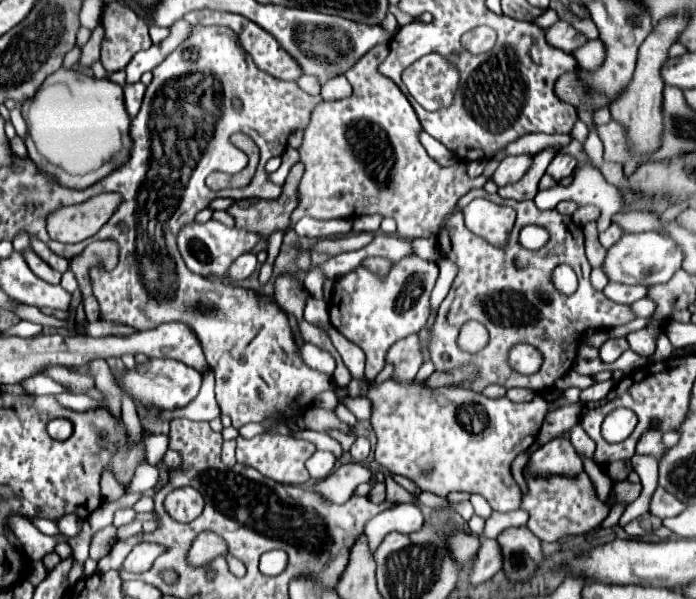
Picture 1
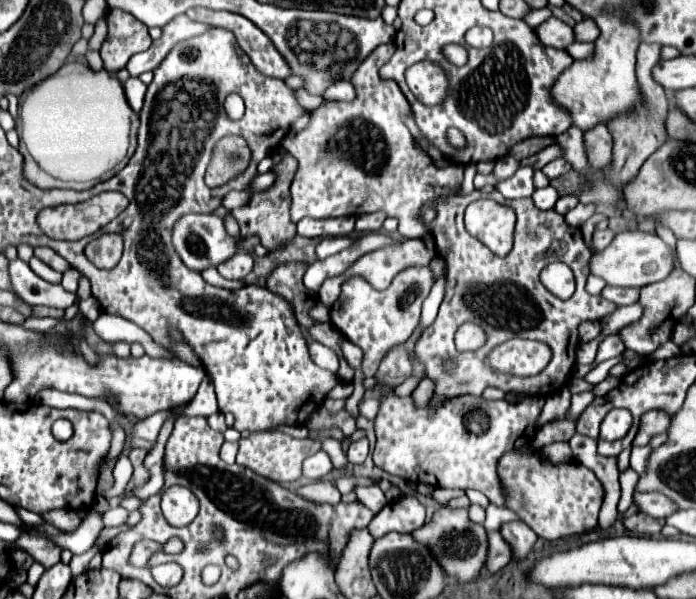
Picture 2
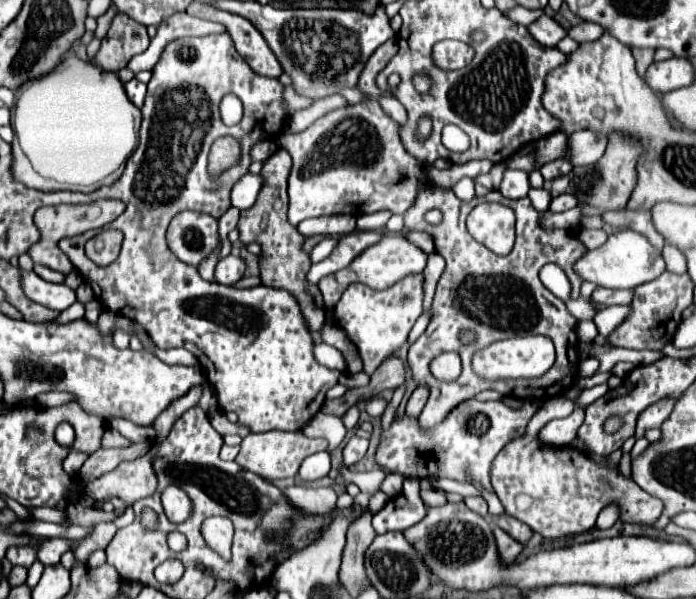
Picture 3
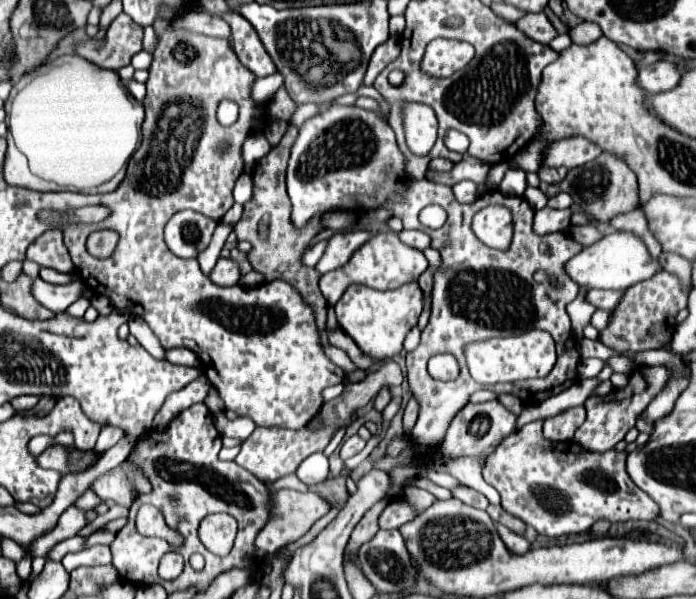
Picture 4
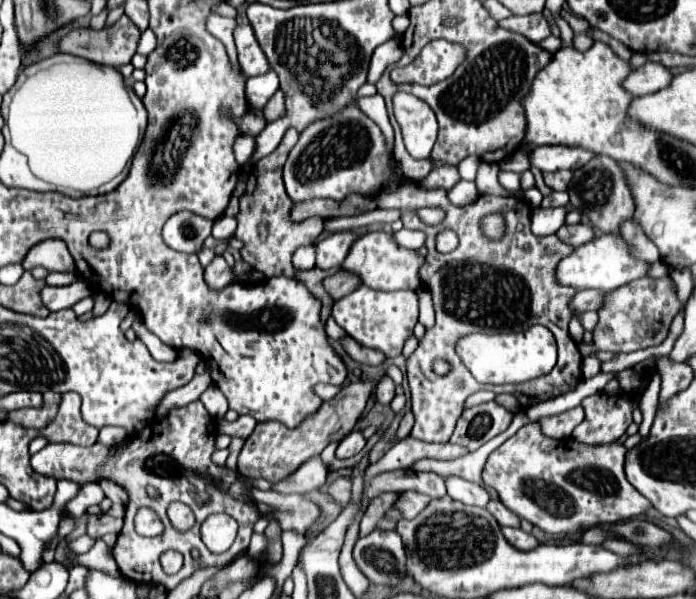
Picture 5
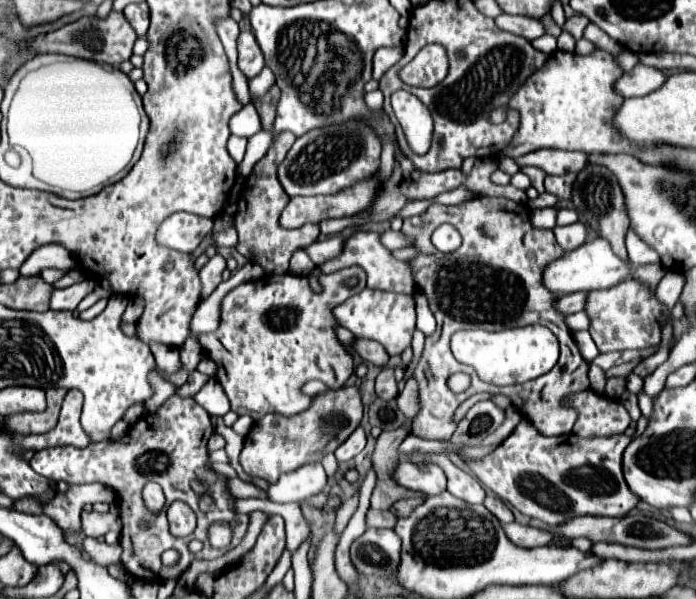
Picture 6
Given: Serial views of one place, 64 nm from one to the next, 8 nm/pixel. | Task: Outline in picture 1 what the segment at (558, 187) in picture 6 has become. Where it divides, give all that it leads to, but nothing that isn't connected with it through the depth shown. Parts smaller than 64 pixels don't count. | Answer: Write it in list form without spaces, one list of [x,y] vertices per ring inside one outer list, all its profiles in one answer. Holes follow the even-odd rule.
[[[562,152],[562,154],[558,154],[558,156],[552,160],[552,164],[548,166],[546,172],[548,172],[552,178],[562,180],[562,178],[566,178],[566,176],[572,176],[574,166],[576,166],[576,160],[574,160],[570,154]]]

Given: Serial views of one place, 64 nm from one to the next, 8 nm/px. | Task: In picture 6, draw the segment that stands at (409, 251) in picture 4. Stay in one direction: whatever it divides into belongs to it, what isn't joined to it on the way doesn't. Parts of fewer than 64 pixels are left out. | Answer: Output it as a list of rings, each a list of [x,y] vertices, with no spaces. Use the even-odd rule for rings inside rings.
[[[362,229],[356,230],[346,240],[342,254],[338,258],[334,258],[332,262],[326,262],[324,266],[320,266],[320,270],[324,274],[330,274],[330,272],[336,272],[336,270],[348,268],[348,266],[360,266],[366,272],[368,288],[402,292],[402,294],[414,294],[414,290],[416,290],[416,282],[414,282],[414,276],[412,276],[412,262],[410,260],[396,260],[392,256],[392,252],[382,245],[379,233],[363,231]]]

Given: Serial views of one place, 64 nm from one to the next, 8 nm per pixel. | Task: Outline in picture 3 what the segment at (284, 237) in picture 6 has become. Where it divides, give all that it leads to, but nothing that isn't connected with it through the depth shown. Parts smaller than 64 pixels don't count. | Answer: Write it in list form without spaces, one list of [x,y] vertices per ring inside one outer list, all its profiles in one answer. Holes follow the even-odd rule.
[[[278,150],[272,154],[264,168],[262,174],[266,176],[266,184],[262,186],[254,206],[248,210],[240,212],[238,220],[238,230],[240,230],[240,240],[244,242],[258,242],[262,246],[262,256],[260,256],[260,268],[262,268],[262,284],[272,286],[272,288],[282,288],[290,290],[294,298],[300,304],[300,312],[306,320],[306,326],[314,338],[314,342],[320,342],[320,328],[324,324],[324,304],[320,298],[318,286],[312,286],[306,282],[306,272],[310,270],[310,258],[308,254],[302,252],[302,242],[304,236],[288,222],[288,174],[292,170],[292,158],[286,150]]]

